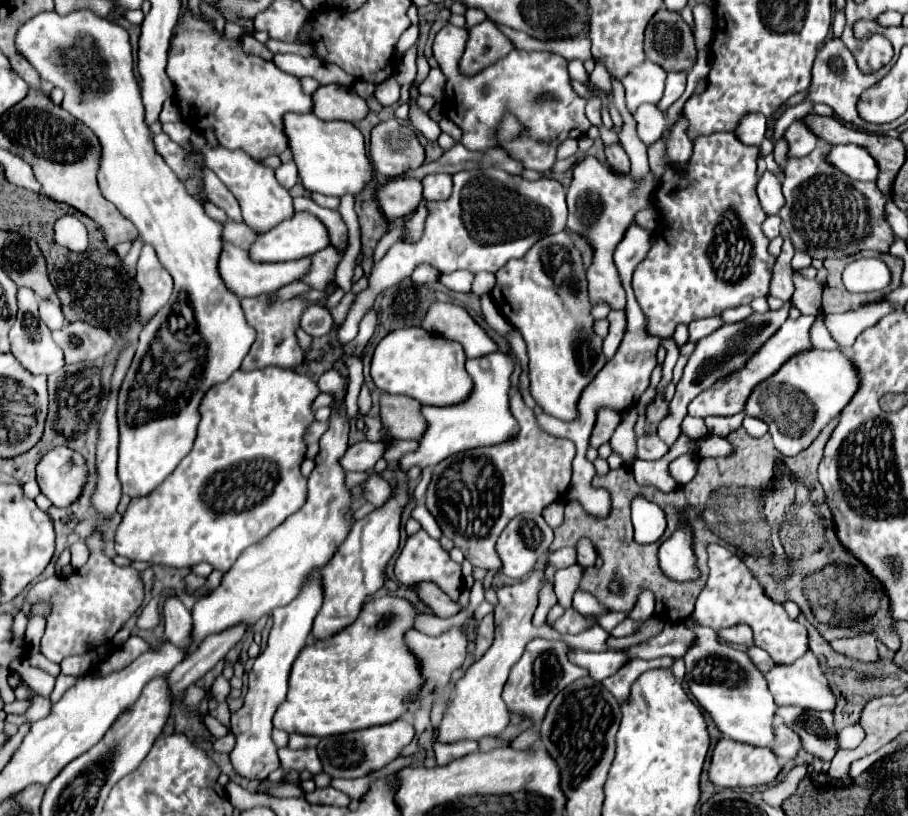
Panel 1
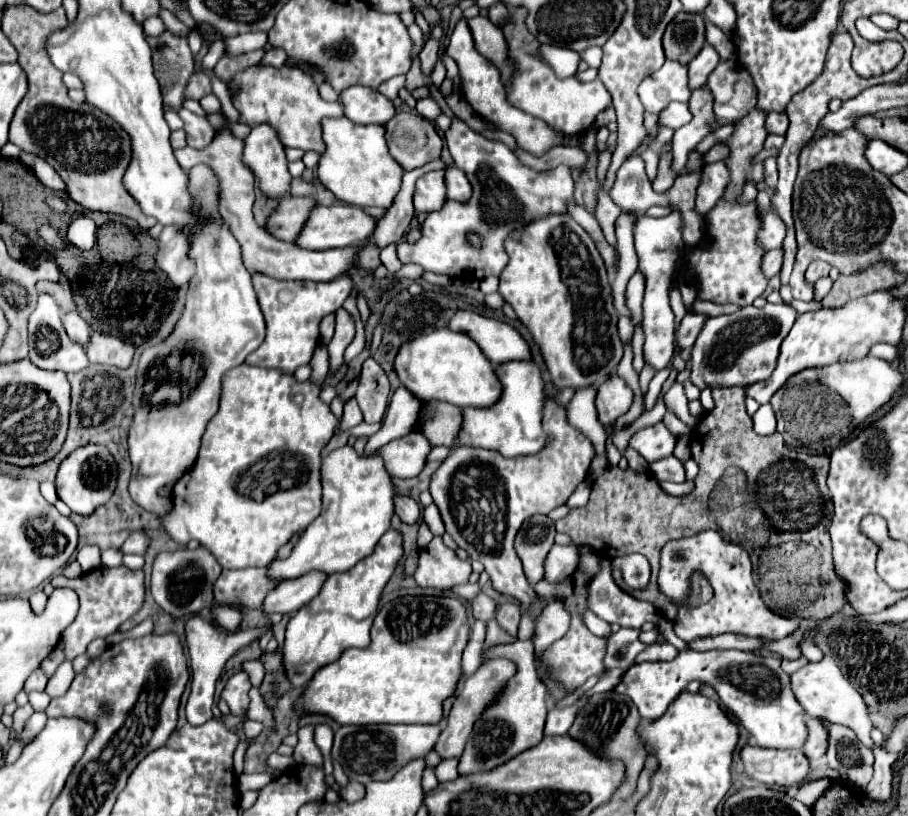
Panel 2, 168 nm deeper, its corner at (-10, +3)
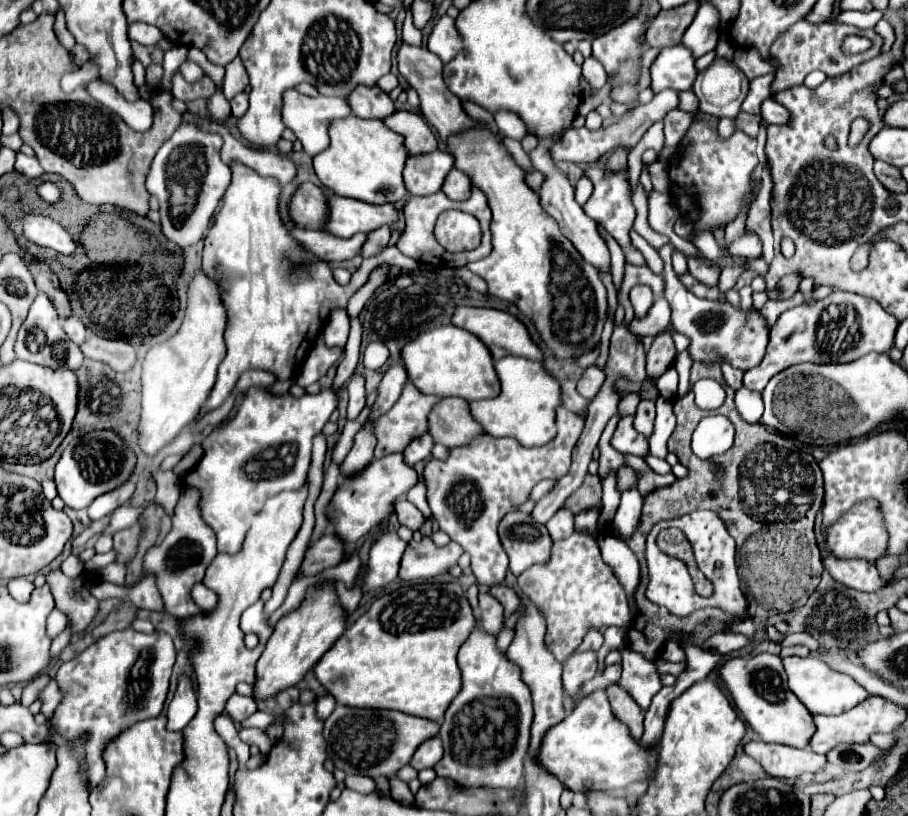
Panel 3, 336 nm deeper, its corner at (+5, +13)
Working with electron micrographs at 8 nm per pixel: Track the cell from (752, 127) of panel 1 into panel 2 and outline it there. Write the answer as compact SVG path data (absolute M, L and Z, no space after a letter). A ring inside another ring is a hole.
M768 113L768 119L766 119L766 129L768 133L776 133L776 135L784 135L786 129L788 129L788 117L786 113Z

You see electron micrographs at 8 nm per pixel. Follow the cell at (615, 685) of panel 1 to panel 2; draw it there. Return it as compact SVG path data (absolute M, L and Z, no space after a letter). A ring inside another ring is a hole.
M680 651L680 655L672 661L656 661L656 663L640 663L640 665L632 665L620 685L614 689L616 693L624 693L628 695L640 715L646 721L656 721L660 719L666 709L668 703L676 699L676 695L683 691L691 681L704 681L708 685L712 685L722 703L736 715L736 719L750 731L750 735L756 739L756 743L760 747L772 747L772 749L802 749L806 737L808 737L808 727L806 727L806 713L802 709L802 705L796 701L792 687L790 687L790 675L782 671L780 667L780 659L776 657L762 657L756 653L748 653L748 651L706 651L706 653L696 653L696 651Z

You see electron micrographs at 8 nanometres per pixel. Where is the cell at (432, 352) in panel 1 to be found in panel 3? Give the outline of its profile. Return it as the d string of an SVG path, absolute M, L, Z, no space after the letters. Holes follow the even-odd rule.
M443 325L431 331L423 331L403 345L401 361L407 369L409 381L419 387L421 393L477 401L497 397L501 389L489 349L475 335L455 325Z

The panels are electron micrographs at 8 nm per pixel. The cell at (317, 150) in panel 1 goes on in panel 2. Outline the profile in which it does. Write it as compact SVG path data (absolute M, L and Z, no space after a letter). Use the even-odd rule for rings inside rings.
M346 117L322 121L326 151L318 163L318 177L340 201L358 207L382 207L392 205L402 185L402 173L398 161L388 153L382 125L356 125Z

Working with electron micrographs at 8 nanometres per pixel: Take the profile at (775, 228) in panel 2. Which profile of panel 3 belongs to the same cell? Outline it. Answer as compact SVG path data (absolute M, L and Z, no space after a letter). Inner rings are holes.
M743 231L741 237L737 237L729 245L731 255L743 255L743 257L759 257L761 255L761 239L749 231Z

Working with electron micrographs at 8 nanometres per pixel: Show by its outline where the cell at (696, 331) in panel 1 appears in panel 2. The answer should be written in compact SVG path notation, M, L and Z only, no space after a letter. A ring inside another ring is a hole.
M686 313L684 319L680 321L680 325L676 327L676 345L680 349L690 349L702 329L706 321L706 315L698 315L698 313Z

